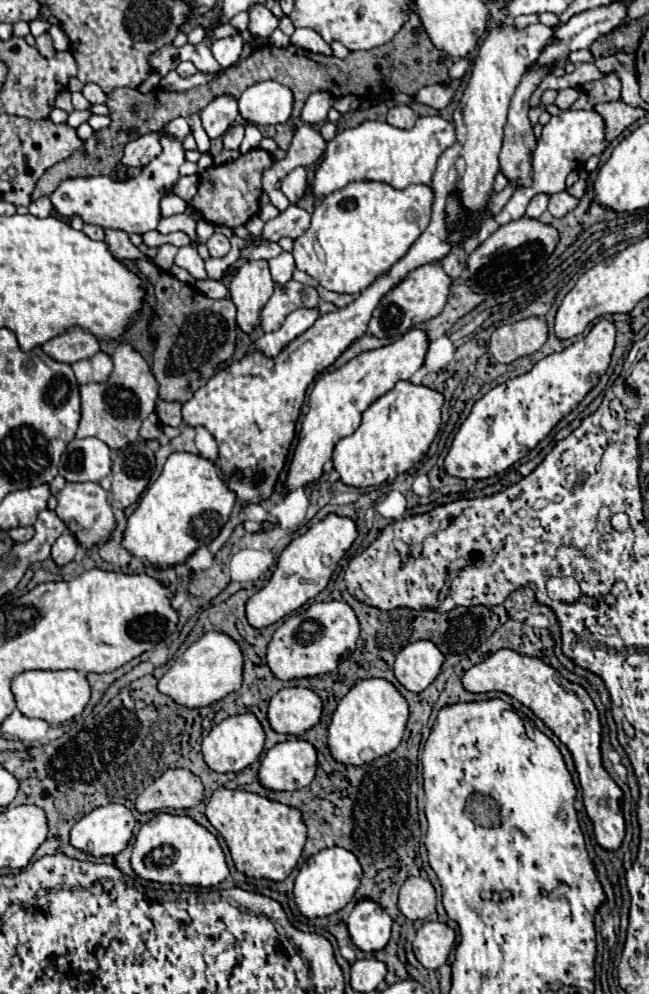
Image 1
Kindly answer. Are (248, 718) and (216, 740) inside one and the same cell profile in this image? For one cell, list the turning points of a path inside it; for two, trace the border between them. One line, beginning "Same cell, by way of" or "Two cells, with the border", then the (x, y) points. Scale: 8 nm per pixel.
Same cell, by way of (241, 732), (229, 737)

